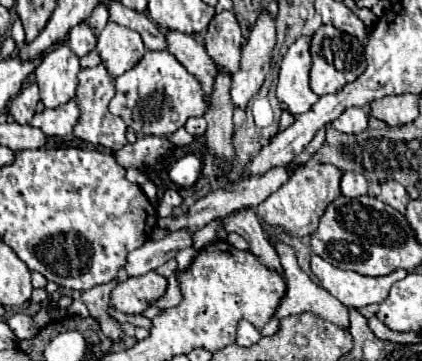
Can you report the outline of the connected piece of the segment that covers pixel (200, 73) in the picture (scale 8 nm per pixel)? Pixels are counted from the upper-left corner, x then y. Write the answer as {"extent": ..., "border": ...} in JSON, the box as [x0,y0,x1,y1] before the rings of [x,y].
{"extent":[166,31,216,101],"border":[[[166,31],[168,51],[184,65],[184,69],[196,77],[204,91],[204,101],[212,101],[212,87],[216,79],[216,65],[206,55],[204,45],[200,45],[192,35],[184,35],[178,31]]]}

